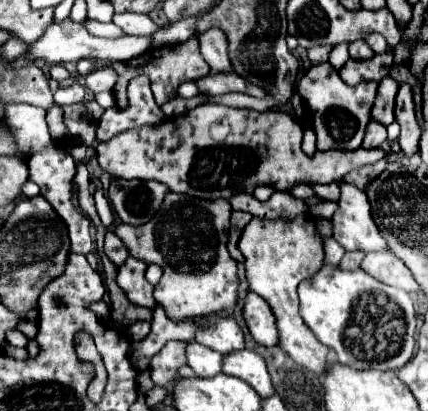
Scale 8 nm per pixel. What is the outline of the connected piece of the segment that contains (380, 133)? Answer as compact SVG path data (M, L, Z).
M369 122L365 138L363 138L363 148L377 148L387 140L387 130L379 122Z

